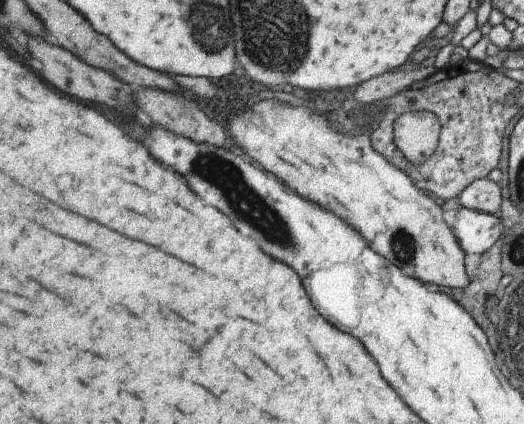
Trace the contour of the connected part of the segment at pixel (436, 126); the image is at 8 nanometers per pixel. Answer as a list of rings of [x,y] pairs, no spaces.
[[[409,112],[393,121],[393,140],[411,165],[427,163],[439,142],[441,123],[432,113]]]

